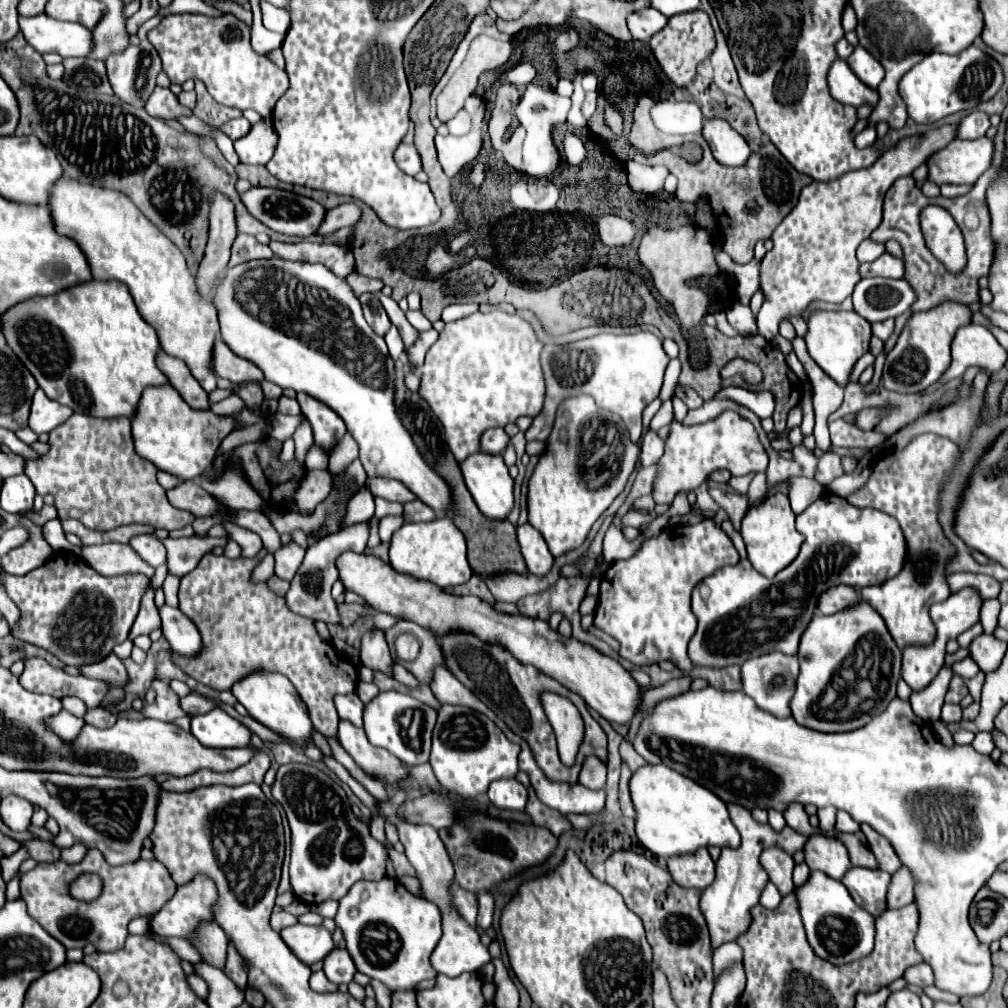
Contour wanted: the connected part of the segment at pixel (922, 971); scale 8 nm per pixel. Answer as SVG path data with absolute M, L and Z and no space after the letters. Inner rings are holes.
M918 963L918 965L910 965L904 971L904 979L912 985L924 987L924 985L932 985L932 969L928 967L928 963Z

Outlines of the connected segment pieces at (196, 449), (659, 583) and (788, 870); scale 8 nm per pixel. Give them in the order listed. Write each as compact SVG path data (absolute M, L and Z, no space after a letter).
M158 385L146 387L140 397L136 415L132 417L132 439L140 457L186 481L198 479L214 463L218 445L230 431L234 431L234 427L234 417L220 417L212 411L192 409L172 385Z
M704 519L702 523L690 527L670 525L658 537L646 539L630 559L614 561L608 567L600 583L600 603L596 607L594 625L604 629L614 639L618 639L620 655L632 661L634 665L650 665L666 659L678 665L678 669L686 673L694 667L686 653L686 647L696 631L696 617L690 607L690 593L708 575L714 575L718 569L736 563L738 563L738 553L732 545L732 539L720 527L716 527L712 519Z
M770 847L762 853L760 863L764 865L764 869L770 875L770 881L778 887L782 895L788 895L794 891L794 883L792 883L794 859L786 851L782 851L780 847Z

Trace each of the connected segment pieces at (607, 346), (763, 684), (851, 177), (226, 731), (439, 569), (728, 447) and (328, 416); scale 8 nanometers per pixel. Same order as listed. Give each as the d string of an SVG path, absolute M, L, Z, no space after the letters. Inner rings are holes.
M640 331L634 335L600 333L568 345L550 343L542 349L540 361L546 379L546 399L542 411L532 419L532 425L526 431L526 441L546 441L560 401L582 393L592 395L598 407L620 415L630 431L630 439L638 441L642 435L642 411L658 397L670 357L664 353L662 341L656 335Z
M780 651L752 657L748 663L742 665L742 679L744 679L744 693L754 699L756 707L762 711L772 713L774 717L788 717L790 715L790 699L794 695L798 677L798 655L786 655Z
M942 125L938 129L930 129L922 135L904 137L900 139L892 149L882 153L874 165L868 169L856 169L848 171L846 175L840 175L832 181L812 181L802 189L802 195L796 203L796 207L784 217L784 221L774 229L772 243L776 243L770 253L764 255L760 263L760 287L764 291L764 305L756 319L760 319L760 335L768 341L772 341L778 335L778 321L786 319L788 315L802 315L810 301L830 301L830 303L842 303L846 297L852 295L854 285L860 281L858 275L858 259L856 249L858 245L870 237L870 233L880 225L882 221L882 201L888 191L888 187L904 175L910 175L918 165L926 163L926 159L936 153L938 149L946 147L948 141L954 139L958 125Z
M212 709L206 715L192 717L192 735L204 747L226 749L226 747L248 747L252 733L222 709Z
M438 517L430 523L404 523L390 543L390 565L418 579L428 579L438 587L454 587L466 583L474 571L467 559L467 544L462 531L448 519Z
M722 411L716 419L698 425L670 423L670 433L664 441L664 455L656 463L658 473L652 485L652 497L656 503L672 503L678 491L694 491L716 469L728 469L732 475L746 475L766 471L768 453L762 447L754 425L740 417L736 411Z
M298 393L296 401L300 403L302 415L310 421L314 431L314 445L320 447L324 453L332 453L340 437L346 433L344 421L336 415L326 403L320 403L308 393Z

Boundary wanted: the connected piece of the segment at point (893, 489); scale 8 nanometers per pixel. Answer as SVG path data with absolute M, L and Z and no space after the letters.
M934 433L918 435L910 441L904 451L898 451L890 457L876 457L874 471L870 481L848 497L848 501L856 507L876 507L886 515L892 515L906 537L908 555L904 569L878 587L864 587L860 597L868 601L884 619L890 635L894 637L900 649L908 645L930 645L936 637L936 627L930 619L930 605L946 601L950 589L946 585L946 561L954 555L954 547L944 537L938 525L938 491L946 477L946 471L952 467L958 457L958 447Z

